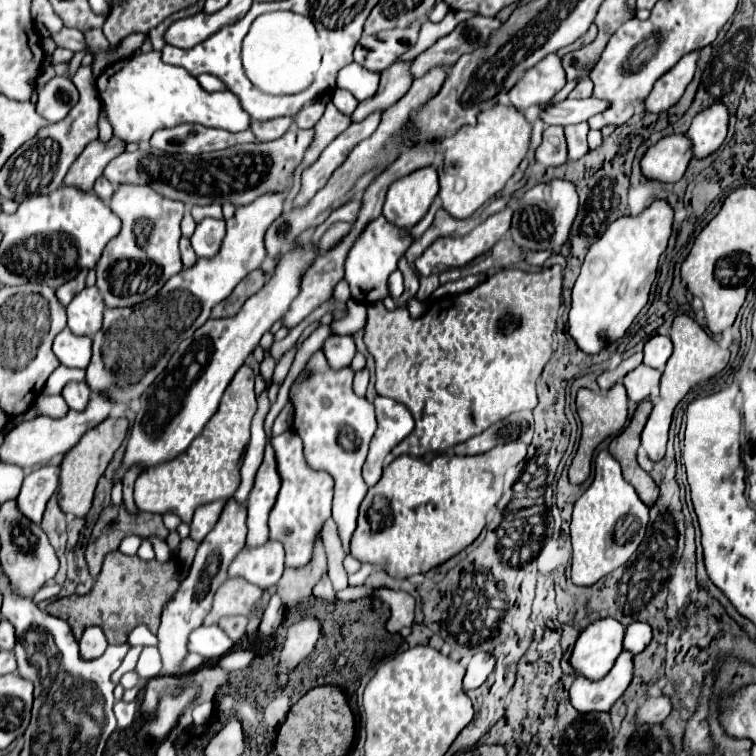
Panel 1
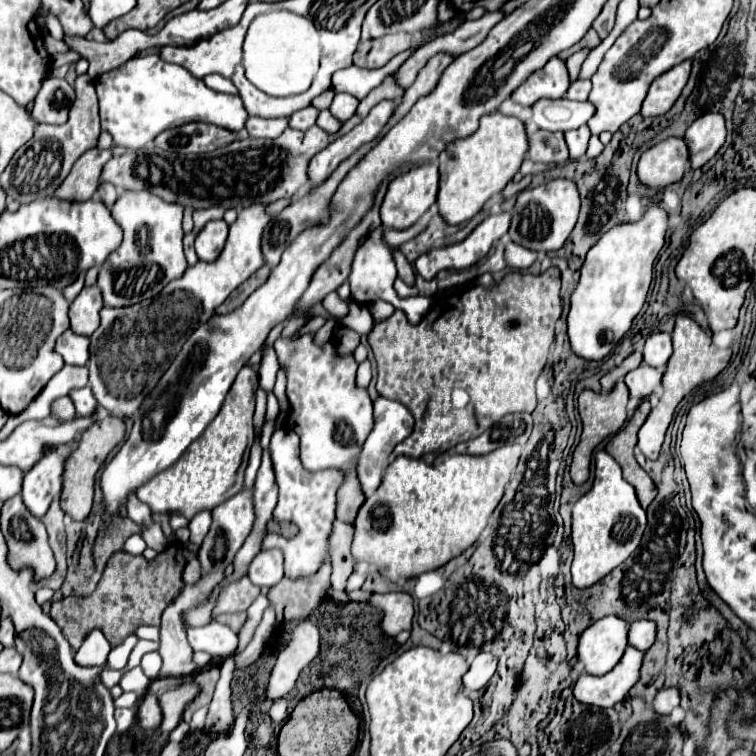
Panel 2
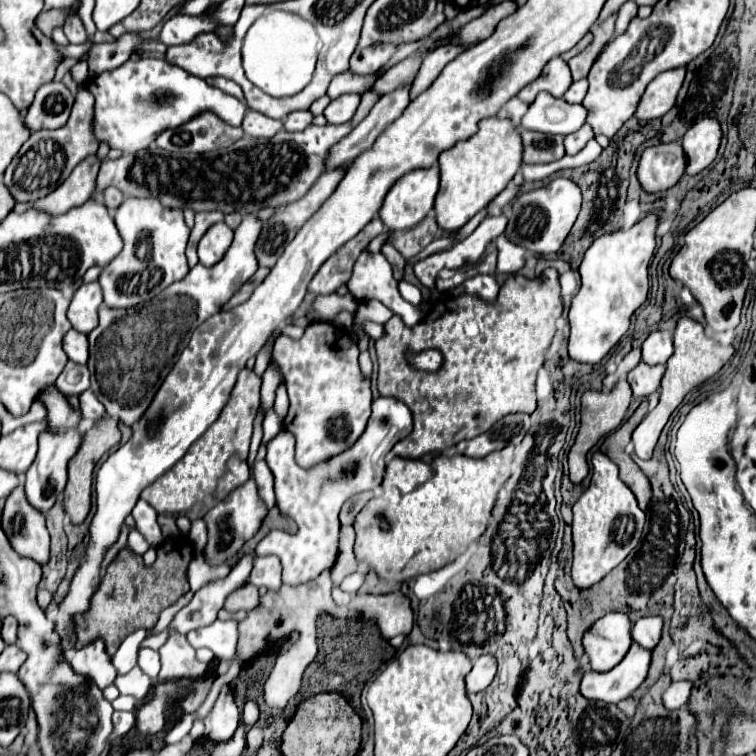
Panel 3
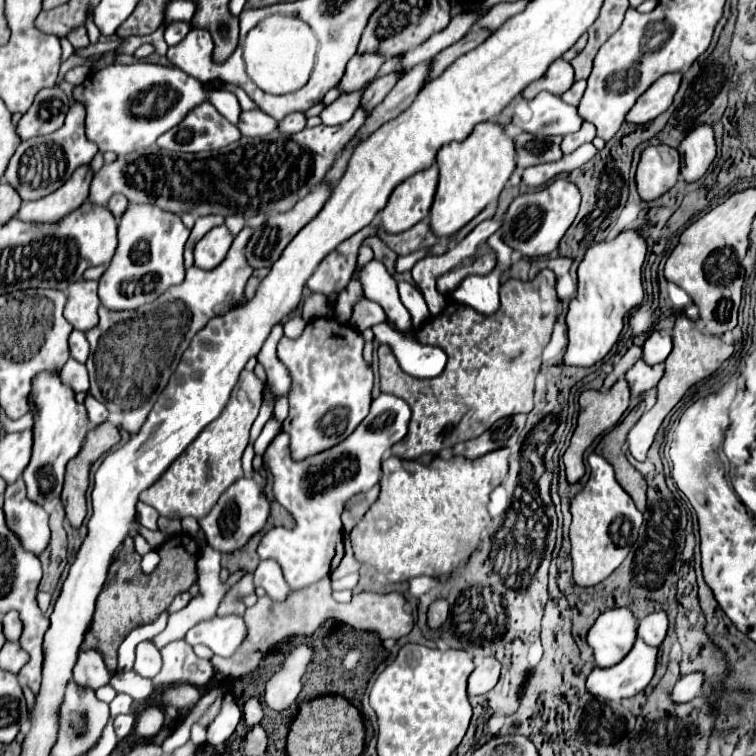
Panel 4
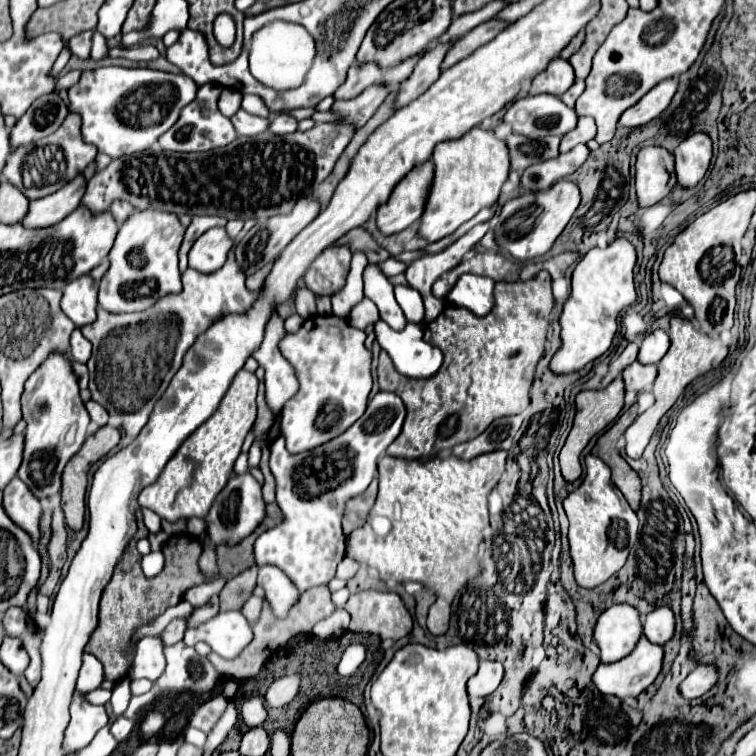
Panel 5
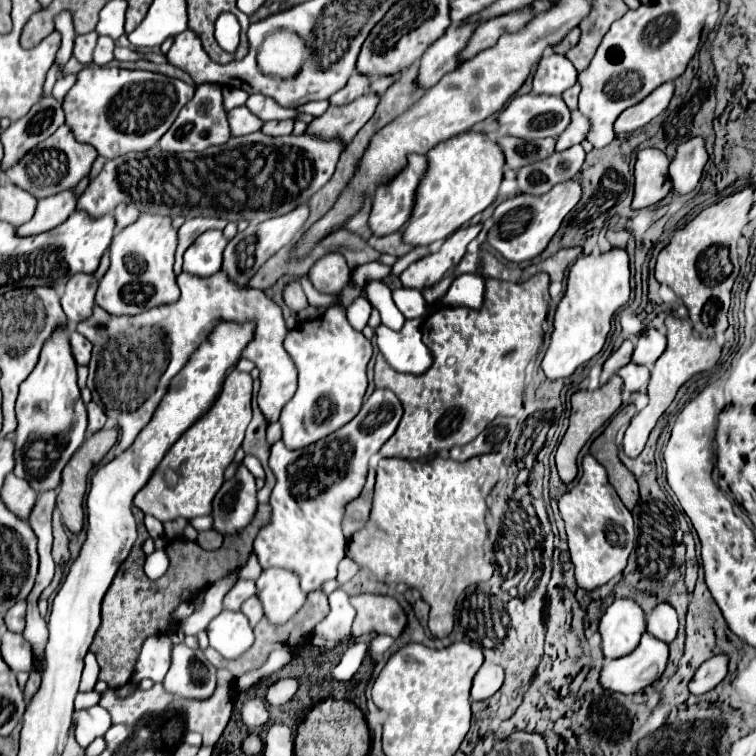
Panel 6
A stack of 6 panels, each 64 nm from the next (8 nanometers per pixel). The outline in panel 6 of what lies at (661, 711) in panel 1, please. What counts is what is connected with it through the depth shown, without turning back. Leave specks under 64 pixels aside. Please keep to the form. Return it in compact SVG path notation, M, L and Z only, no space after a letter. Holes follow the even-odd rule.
M726 654L712 656L696 670L688 688L692 694L704 694L704 692L712 690L718 682L722 682L726 678L726 674L728 674L728 656Z

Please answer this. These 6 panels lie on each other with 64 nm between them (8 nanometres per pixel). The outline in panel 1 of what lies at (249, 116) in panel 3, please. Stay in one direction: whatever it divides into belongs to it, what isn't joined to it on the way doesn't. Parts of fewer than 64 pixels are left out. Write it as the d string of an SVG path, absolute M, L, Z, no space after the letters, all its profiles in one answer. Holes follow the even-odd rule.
M284 116L284 118L272 118L272 120L266 120L266 122L258 122L258 120L252 120L250 122L250 130L254 132L254 136L260 140L260 142L266 142L266 140L276 140L280 138L292 124L292 118L290 116Z

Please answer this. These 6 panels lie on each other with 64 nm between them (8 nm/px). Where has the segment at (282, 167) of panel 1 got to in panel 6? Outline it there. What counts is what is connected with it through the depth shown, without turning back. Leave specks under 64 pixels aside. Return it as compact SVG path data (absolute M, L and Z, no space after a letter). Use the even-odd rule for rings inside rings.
M262 132L230 138L222 146L210 146L204 152L180 152L166 154L158 146L148 152L128 152L114 160L108 160L102 172L88 184L84 194L78 198L76 210L88 212L92 218L114 214L118 204L142 202L142 212L160 214L160 216L214 216L228 222L248 220L260 224L268 218L288 214L290 210L306 204L334 174L338 156L342 152L340 142L322 142L320 138L302 134L302 136L282 136L272 138Z

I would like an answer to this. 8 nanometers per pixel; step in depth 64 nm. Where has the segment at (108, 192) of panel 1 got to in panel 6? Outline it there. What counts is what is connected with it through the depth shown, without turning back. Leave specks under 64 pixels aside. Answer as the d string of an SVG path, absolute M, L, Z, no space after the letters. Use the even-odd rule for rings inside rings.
M118 206L118 210L114 212L116 218L116 232L124 230L126 226L134 224L134 220L140 216L140 210L136 206Z

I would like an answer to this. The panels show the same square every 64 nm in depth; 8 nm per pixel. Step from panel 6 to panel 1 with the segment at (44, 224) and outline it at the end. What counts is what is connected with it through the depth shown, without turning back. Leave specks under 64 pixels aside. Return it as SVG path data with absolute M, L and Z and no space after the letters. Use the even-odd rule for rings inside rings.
M112 138L108 144L102 144L100 140L90 142L90 146L86 146L78 160L70 166L64 178L64 186L74 186L82 192L92 192L94 182L102 176L106 164L120 152L124 152L124 144L118 142L118 138Z

